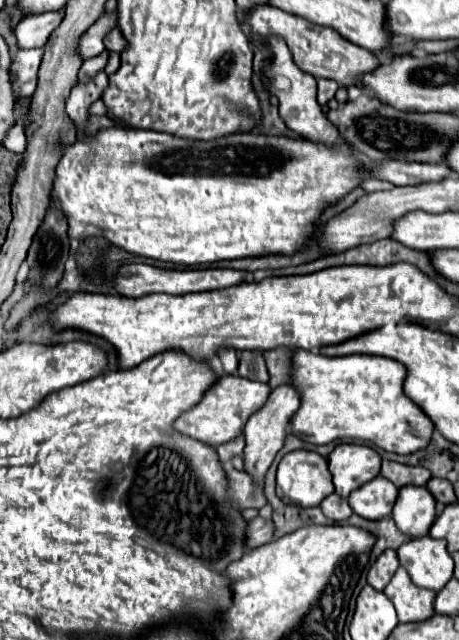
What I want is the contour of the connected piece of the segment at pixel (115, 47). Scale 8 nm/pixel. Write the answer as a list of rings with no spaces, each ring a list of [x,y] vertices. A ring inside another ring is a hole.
[[[115,27],[115,29],[111,29],[107,35],[105,35],[105,47],[109,49],[109,51],[117,51],[117,53],[121,53],[123,51],[123,45],[125,45],[125,39],[121,37],[121,33],[119,33],[119,29]]]

